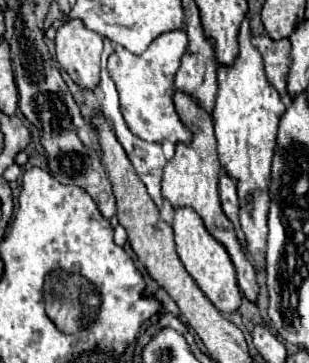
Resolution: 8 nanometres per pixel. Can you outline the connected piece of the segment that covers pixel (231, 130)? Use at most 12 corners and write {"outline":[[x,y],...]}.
{"outline":[[251,45],[217,69],[219,161],[239,223],[265,269],[269,179],[285,103]]}

